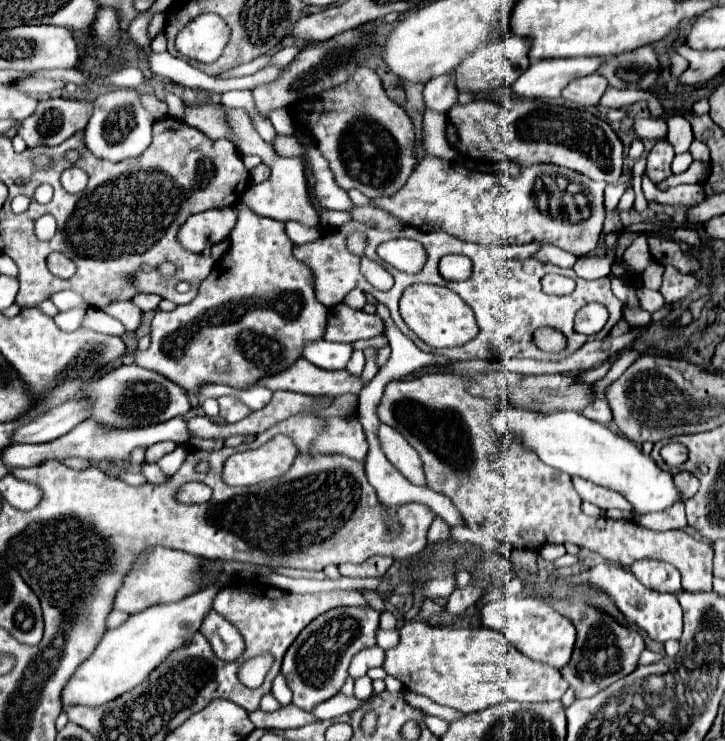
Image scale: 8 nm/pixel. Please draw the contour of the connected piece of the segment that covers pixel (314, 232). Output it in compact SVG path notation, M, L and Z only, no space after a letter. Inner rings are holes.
M286 221L286 235L290 237L290 241L294 245L300 245L306 241L316 241L316 237L320 237L320 229L318 227L306 227L302 223Z

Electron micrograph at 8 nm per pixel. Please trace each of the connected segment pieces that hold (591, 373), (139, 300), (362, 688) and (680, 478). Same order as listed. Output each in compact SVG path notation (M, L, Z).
M606 361L606 363L602 363L600 367L594 367L594 369L588 369L588 371L578 373L578 375L576 375L576 381L578 381L578 383L594 383L594 381L598 381L600 377L604 377L604 375L608 373L610 363L612 363L612 361Z
M140 293L140 295L136 295L132 299L132 303L138 305L142 311L156 311L158 305L160 305L160 301L162 301L160 295L144 295L144 293Z
M360 677L358 681L356 681L356 685L354 685L354 695L358 697L358 699L368 699L370 695L374 693L374 689L372 689L372 681L370 681L370 677Z
M687 471L674 475L673 482L684 499L693 497L700 486L697 477Z

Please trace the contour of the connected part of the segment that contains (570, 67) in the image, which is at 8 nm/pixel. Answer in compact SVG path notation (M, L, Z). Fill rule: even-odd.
M534 59L510 89L522 99L556 99L572 79L594 73L608 59Z

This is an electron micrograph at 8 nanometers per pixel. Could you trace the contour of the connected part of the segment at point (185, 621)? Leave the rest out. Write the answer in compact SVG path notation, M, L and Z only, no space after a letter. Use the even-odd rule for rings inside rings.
M208 585L206 589L200 589L176 603L148 607L140 613L130 615L128 621L120 627L108 629L96 645L96 651L84 663L80 663L76 673L64 685L60 697L62 709L74 705L98 707L140 685L160 663L160 659L164 659L164 655L180 647L180 643L188 641L190 635L200 629L204 615L212 607L212 595L216 595L218 587L220 585Z

